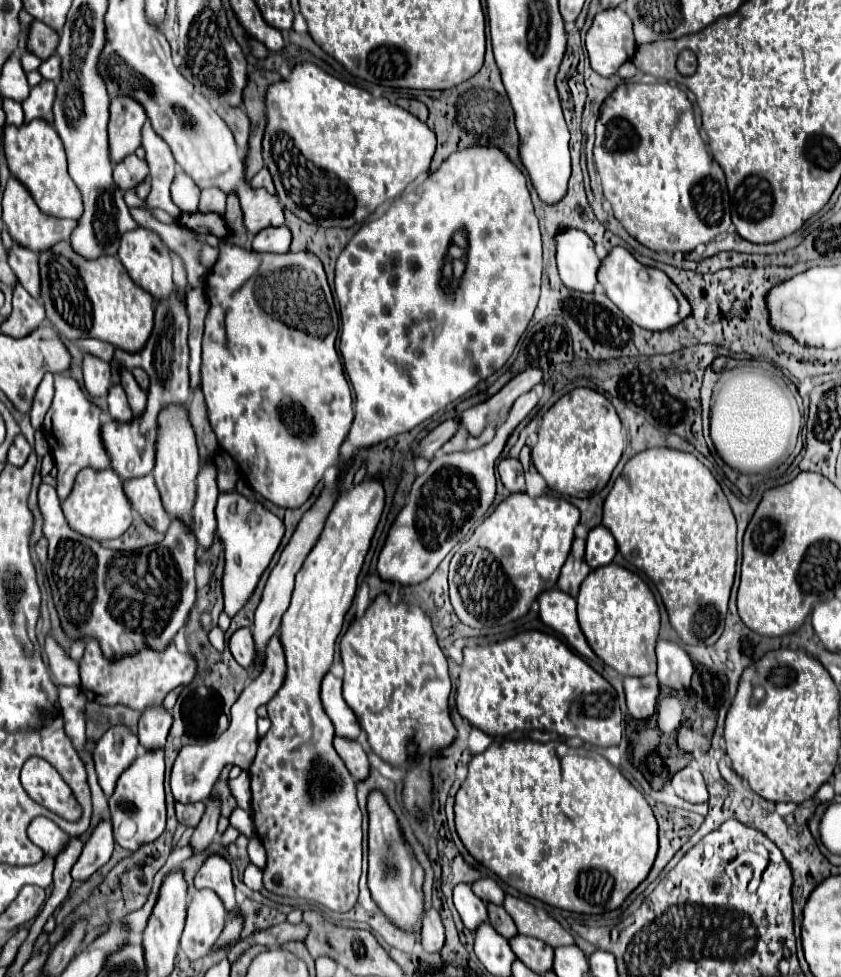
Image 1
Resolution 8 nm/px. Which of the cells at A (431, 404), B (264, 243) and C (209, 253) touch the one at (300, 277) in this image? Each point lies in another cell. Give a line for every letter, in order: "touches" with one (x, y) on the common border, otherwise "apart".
A: touches (343, 370)
B: touches (267, 252)
C: touches (216, 260)

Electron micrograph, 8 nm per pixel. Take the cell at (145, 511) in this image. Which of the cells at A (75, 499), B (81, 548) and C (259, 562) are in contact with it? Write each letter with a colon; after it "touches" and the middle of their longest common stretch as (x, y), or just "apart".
A: touches (127, 497)
B: touches (168, 526)
C: apart

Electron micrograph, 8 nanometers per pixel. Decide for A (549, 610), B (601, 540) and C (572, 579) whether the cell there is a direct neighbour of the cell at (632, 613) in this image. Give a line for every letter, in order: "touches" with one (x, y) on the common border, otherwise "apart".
A: touches (584, 634)
B: touches (600, 566)
C: touches (581, 583)

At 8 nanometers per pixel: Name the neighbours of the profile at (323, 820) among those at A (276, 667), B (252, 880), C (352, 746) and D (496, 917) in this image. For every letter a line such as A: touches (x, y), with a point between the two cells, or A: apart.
A: touches (285, 668)
B: touches (262, 879)
C: touches (342, 759)
D: apart

